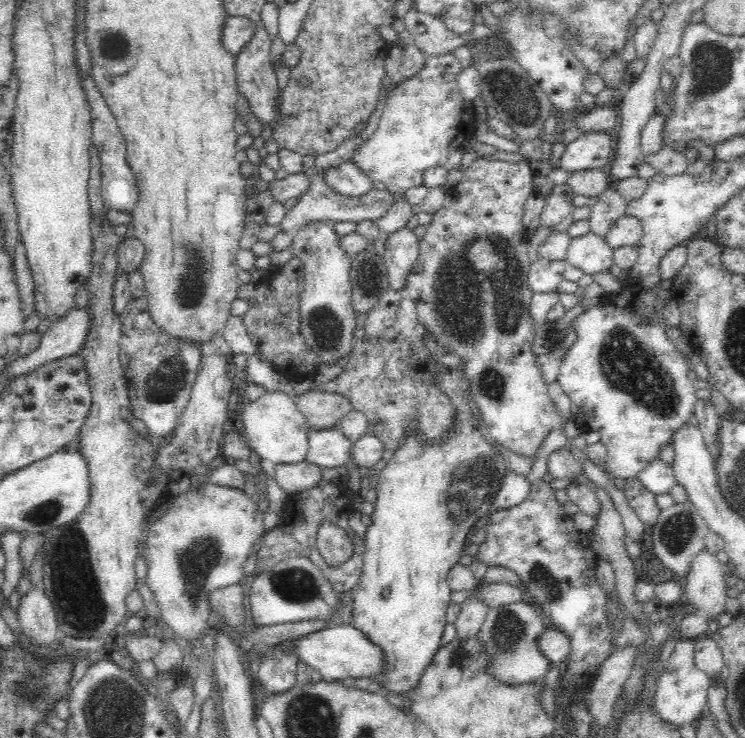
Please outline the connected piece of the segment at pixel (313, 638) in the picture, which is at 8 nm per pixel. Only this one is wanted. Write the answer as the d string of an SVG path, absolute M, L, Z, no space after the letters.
M333 625L325 630L299 637L294 644L293 653L297 660L308 664L326 681L340 681L348 677L372 677L381 668L383 653L358 629L351 625Z

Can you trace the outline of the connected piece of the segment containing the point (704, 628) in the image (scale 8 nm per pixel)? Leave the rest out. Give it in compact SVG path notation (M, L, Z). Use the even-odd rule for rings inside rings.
M704 550L692 562L688 574L686 574L683 583L685 596L688 603L694 608L691 615L680 617L675 624L674 634L677 640L687 639L696 640L697 636L709 636L713 632L716 618L726 610L726 598L728 598L727 586L725 586L724 566L716 561L715 555Z

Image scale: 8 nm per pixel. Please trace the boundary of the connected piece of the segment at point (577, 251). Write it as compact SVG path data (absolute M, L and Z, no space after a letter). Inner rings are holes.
M590 231L574 238L566 252L566 263L582 269L584 273L600 274L609 272L614 265L614 249L607 245L604 237Z

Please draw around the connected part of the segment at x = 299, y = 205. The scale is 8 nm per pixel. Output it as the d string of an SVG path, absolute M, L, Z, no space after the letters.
M350 138L343 146L336 148L336 150L316 157L309 189L299 197L298 202L287 212L284 221L280 224L282 232L292 234L306 224L316 221L329 223L351 221L356 224L361 221L376 221L377 219L383 218L386 215L386 212L393 208L394 202L398 202L398 195L389 190L373 188L366 192L361 199L356 199L336 192L328 185L328 183L326 183L326 170L349 162L349 159L352 158L352 154L354 154L354 150L357 148L357 143L357 138Z

